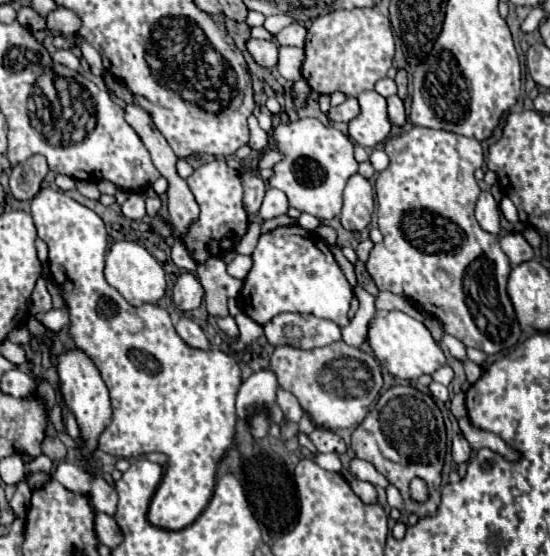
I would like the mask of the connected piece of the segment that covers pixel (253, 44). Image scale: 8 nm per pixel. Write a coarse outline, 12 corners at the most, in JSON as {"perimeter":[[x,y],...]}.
{"perimeter":[[247,40],[247,52],[263,68],[277,64],[277,44],[271,40]]}

